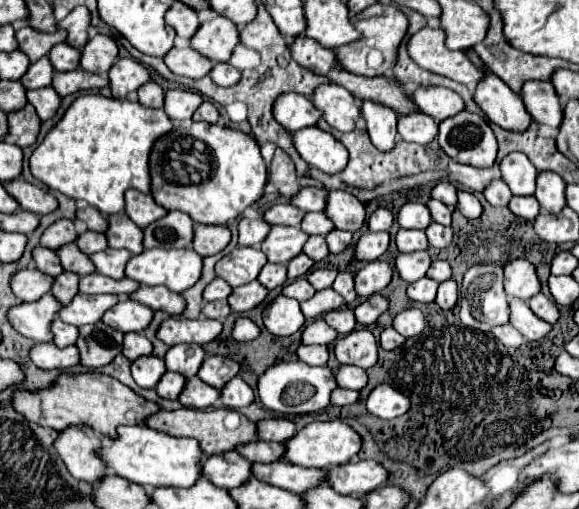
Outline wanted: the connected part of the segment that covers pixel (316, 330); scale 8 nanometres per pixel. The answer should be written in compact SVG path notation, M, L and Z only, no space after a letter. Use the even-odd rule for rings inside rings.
M314 319L314 321L310 321L310 323L304 327L304 331L302 331L302 343L304 343L304 345L310 345L310 343L328 345L328 343L332 343L336 337L338 337L338 333L336 333L330 325L326 325L324 319Z

